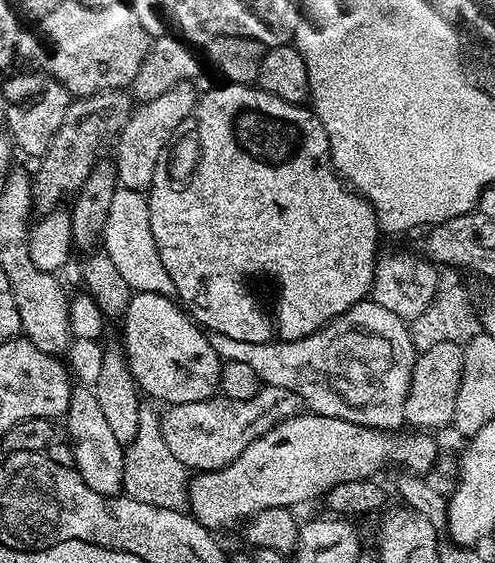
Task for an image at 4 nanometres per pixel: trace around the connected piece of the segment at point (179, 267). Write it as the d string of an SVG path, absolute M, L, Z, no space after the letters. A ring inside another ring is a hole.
M223 83L200 97L196 115L192 120L193 124L195 130L198 131L198 144L202 147L202 157L195 162L190 177L186 180L186 152L182 148L175 147L173 149L174 160L167 159L164 167L158 171L154 186L148 193L148 199L152 234L160 250L160 262L164 262L164 270L172 274L172 282L178 291L177 299L195 324L201 326L206 332L224 334L227 338L237 338L240 342L271 343L270 316L258 305L257 298L250 293L250 288L246 285L246 275L254 271L267 272L268 275L274 276L275 282L278 283L278 305L274 308L274 320L278 323L279 337L282 340L299 340L305 336L311 336L312 333L321 330L325 324L331 324L336 317L343 316L349 308L356 306L371 295L376 257L379 255L378 219L374 211L370 209L367 200L363 200L357 192L347 187L337 170L334 169L334 163L330 157L328 134L314 111L300 104L284 102L257 86Z

